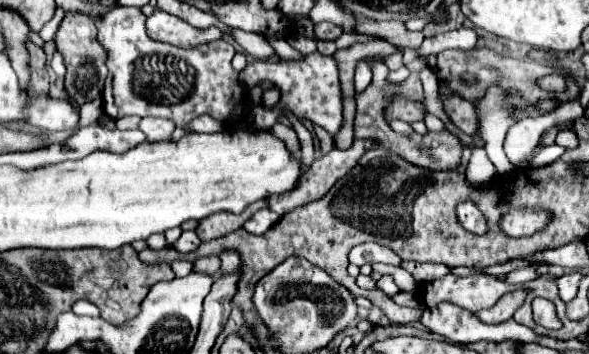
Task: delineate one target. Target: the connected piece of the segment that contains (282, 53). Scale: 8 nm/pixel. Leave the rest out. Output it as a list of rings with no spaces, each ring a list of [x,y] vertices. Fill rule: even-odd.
[[[267,39],[275,50],[275,56],[271,57],[271,61],[277,61],[277,55],[285,59],[301,59],[303,55],[295,50],[285,39]]]

